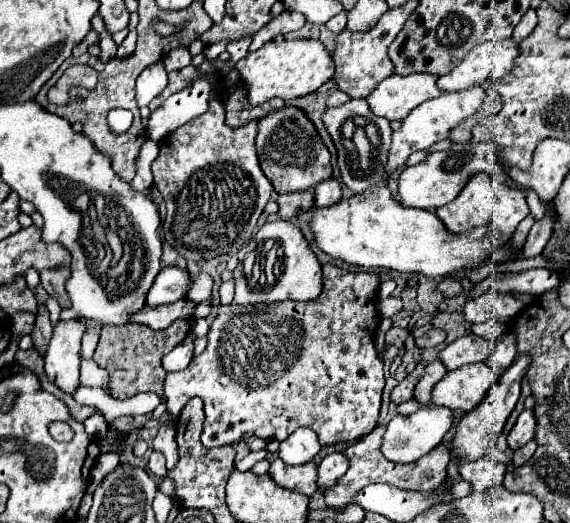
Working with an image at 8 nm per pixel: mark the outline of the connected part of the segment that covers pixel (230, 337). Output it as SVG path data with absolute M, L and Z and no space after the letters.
M323 265L323 295L311 303L273 303L273 305L259 305L259 307L233 307L233 305L217 305L217 317L211 323L209 329L209 343L207 349L193 357L187 369L179 373L169 373L165 379L165 397L167 397L167 409L171 415L179 415L179 411L185 407L185 403L191 397L201 397L205 401L205 425L201 433L201 443L205 447L223 447L231 445L241 439L243 433L253 433L261 439L287 439L293 431L299 427L309 427L317 433L321 445L337 445L347 441L357 441L365 437L371 429L377 425L379 407L381 407L381 393L385 387L385 375L383 375L383 361L379 353L375 351L373 339L379 325L379 315L375 309L377 303L377 287L379 287L379 275L377 273L349 273L345 269L339 269L335 265Z

